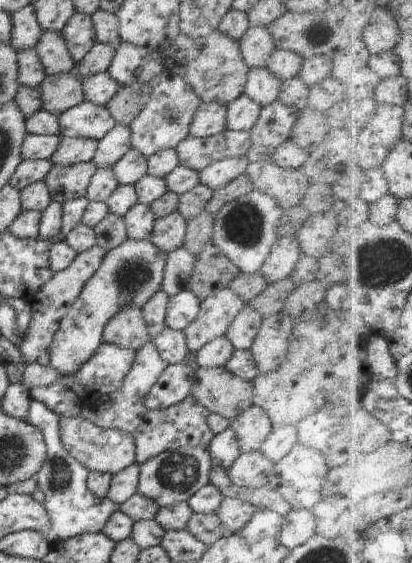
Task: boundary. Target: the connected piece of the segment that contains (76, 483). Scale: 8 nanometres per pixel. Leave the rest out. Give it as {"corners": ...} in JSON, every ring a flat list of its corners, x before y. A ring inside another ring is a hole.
{"corners":[[37,395,33,398,25,421,41,430,46,443,45,462,34,479,37,481,37,493,41,504,48,513,50,525,43,534,51,546,84,533,102,532,110,517,120,508,119,504,106,497,98,498,89,491,87,480,90,471,64,450,60,440,59,420,60,417,41,403]]}

